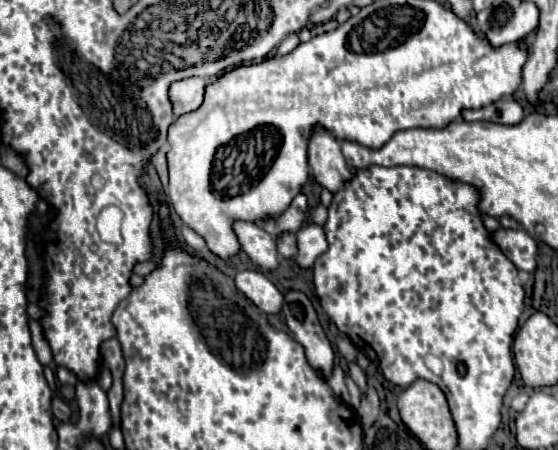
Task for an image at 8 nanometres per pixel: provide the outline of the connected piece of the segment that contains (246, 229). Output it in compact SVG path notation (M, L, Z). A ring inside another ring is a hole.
M234 222L234 232L236 238L242 246L242 250L248 254L248 258L258 264L264 270L274 270L278 266L276 260L276 244L270 238L270 234L266 234L256 222Z

